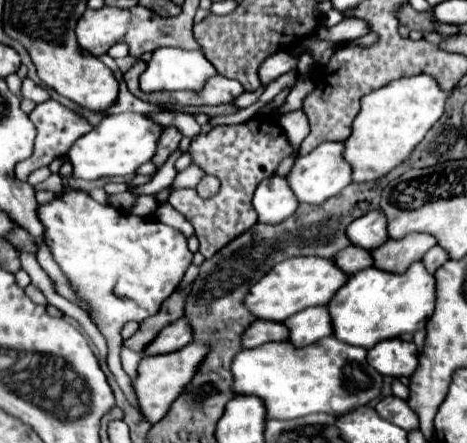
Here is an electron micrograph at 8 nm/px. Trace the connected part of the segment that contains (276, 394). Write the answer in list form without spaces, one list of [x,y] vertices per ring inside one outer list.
[[[335,336],[323,338],[311,346],[297,348],[291,342],[271,342],[263,348],[243,350],[235,356],[235,392],[255,394],[267,406],[267,418],[291,420],[307,414],[343,414],[355,406],[365,406],[381,396],[383,376],[367,362],[367,350],[343,344]]]

